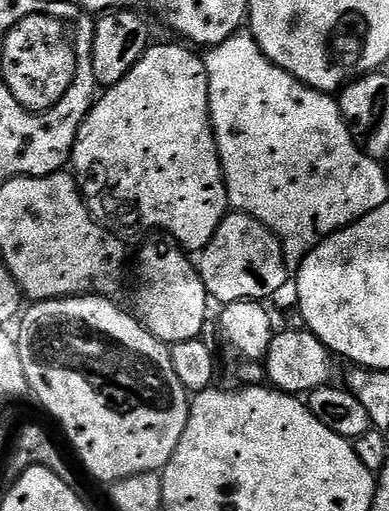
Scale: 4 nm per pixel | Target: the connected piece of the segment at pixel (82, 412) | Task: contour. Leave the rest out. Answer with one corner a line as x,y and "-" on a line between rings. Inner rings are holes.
89,294
87,296
64,296
60,300
41,300
33,303
19,317
20,332
16,336
18,354
22,358
22,370
26,370
26,382
31,395
40,399
40,404
60,423
62,431
68,435
74,451
80,455
84,468
96,480
101,480
105,486
111,486
117,480
125,480
134,474
147,472
159,473
170,462
188,421
188,405
190,394
178,382
178,374
174,374
174,366
170,363
169,345
163,344
154,334
150,334
136,319
131,311
123,312
118,305
104,294

